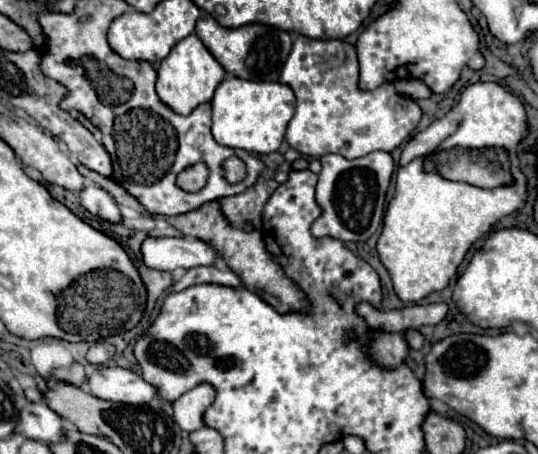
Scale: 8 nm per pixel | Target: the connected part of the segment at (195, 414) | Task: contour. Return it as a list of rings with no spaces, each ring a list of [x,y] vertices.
[[[199,384],[193,392],[187,392],[179,400],[173,402],[175,422],[185,430],[193,432],[203,426],[203,412],[213,402],[215,390],[209,384]]]

